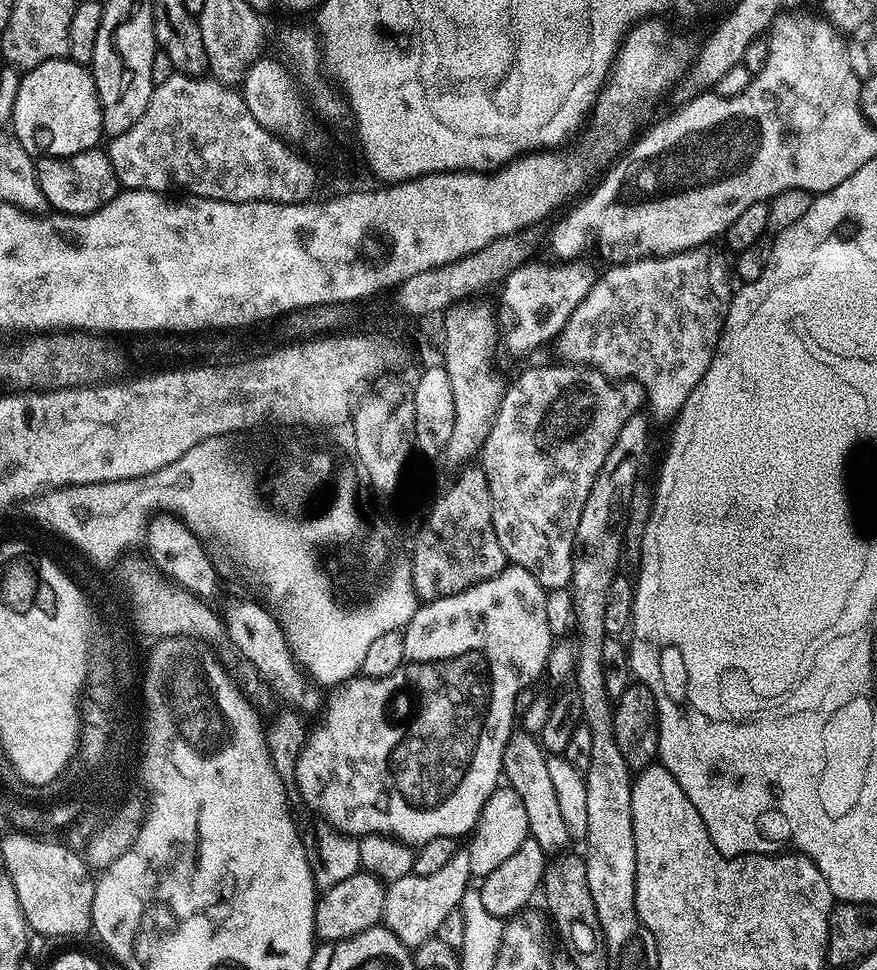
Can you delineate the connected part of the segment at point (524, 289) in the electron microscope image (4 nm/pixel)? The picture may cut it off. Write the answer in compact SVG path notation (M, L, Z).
M528 262L521 265L502 283L504 293L500 296L500 304L504 307L505 320L502 344L504 342L516 356L542 347L547 340L555 341L594 283L594 272L584 262L562 262L556 266L558 268L544 268L541 272L535 272L531 266Z

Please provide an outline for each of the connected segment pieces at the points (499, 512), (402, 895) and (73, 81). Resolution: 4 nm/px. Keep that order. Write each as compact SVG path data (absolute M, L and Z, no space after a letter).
M559 363L549 368L528 368L505 387L496 421L478 457L479 467L486 470L486 482L490 482L494 534L502 542L505 557L515 567L534 574L545 590L571 585L572 555L590 486L594 486L594 478L598 478L618 430L626 426L626 418L641 411L646 400L644 388L636 380L615 380L586 364Z
M457 850L454 858L434 874L410 875L391 881L386 888L383 927L389 928L410 950L414 950L431 936L437 935L446 914L459 909L464 893L469 891L468 880L473 879L467 851Z
M65 58L63 60L51 60L50 62L42 62L42 66L34 66L27 69L21 75L20 86L18 88L18 96L14 101L14 108L12 119L10 121L10 131L12 135L18 138L18 142L22 147L31 154L34 158L41 156L73 156L79 152L85 152L91 148L97 147L102 140L102 125L104 123L104 115L100 113L100 99L96 93L96 83L92 77L91 71L85 65L77 64L75 60L71 58Z

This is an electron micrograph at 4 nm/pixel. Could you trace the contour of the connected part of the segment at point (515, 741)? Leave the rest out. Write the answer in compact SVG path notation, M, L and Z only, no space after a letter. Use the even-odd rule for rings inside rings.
M516 730L506 742L502 776L507 787L518 790L518 798L522 798L522 803L526 806L529 837L536 840L546 854L552 854L567 846L570 833L566 818L562 818L562 809L558 806L558 797L546 767L547 761L548 756L541 748L539 739L529 732Z

